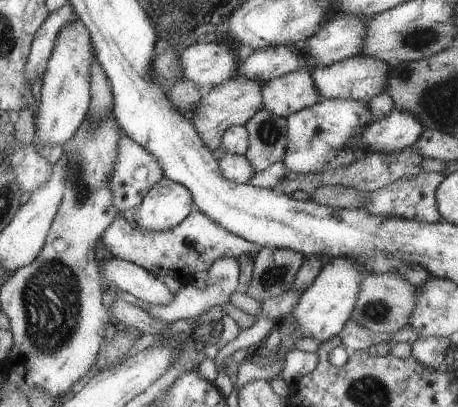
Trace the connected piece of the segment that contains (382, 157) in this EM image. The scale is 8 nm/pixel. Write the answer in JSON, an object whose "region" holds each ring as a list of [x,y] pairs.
{"region":[[[415,144],[390,153],[368,151],[364,157],[356,160],[354,163],[331,172],[302,175],[289,171],[285,175],[284,181],[277,187],[277,190],[285,194],[292,194],[297,189],[311,193],[320,186],[342,186],[354,188],[367,194],[368,192],[386,187],[400,178],[419,174],[423,170],[420,163],[422,163],[424,158],[417,150]]]}

